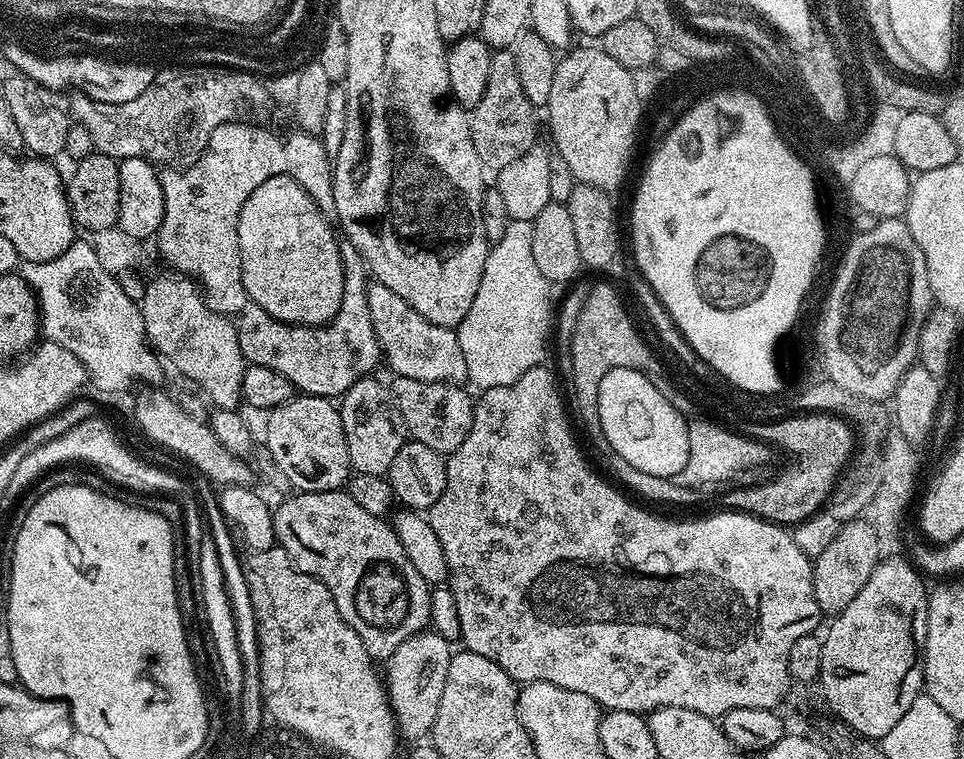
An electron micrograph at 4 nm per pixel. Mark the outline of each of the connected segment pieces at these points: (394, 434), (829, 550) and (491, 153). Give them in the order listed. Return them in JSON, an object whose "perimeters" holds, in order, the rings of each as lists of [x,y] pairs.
{"perimeters":[[[[372,379],[354,382],[354,386],[344,392],[338,407],[342,430],[346,434],[346,450],[351,471],[387,477],[390,462],[394,462],[398,450],[404,445],[406,429],[393,389],[389,385],[387,388],[380,380]]],[[[863,518],[851,520],[842,530],[838,530],[838,538],[822,550],[820,556],[815,557],[812,565],[812,577],[814,578],[814,598],[818,598],[818,606],[821,613],[835,614],[846,610],[850,602],[858,595],[858,590],[870,582],[870,574],[874,574],[876,565],[882,559],[881,538],[876,533],[874,526]]],[[[512,50],[493,51],[490,62],[490,78],[486,78],[486,94],[470,112],[474,150],[485,165],[496,164],[497,169],[510,166],[522,154],[537,147],[536,140],[537,109],[532,107],[530,98],[522,91],[522,78],[518,78],[516,53]]]]}

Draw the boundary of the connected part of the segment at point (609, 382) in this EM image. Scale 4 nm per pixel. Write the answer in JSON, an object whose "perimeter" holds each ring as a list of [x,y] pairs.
{"perimeter":[[[636,368],[610,370],[598,386],[598,418],[611,451],[626,458],[642,474],[673,478],[686,466],[689,421],[666,400],[648,374]]]}

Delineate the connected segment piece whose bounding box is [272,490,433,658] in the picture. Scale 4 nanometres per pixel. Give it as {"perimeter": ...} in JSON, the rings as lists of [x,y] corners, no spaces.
{"perimeter":[[[344,490],[334,492],[296,492],[295,494],[285,495],[279,502],[281,504],[275,505],[272,513],[277,545],[282,550],[286,550],[286,554],[290,554],[290,558],[298,570],[318,578],[318,582],[322,582],[322,586],[326,586],[326,590],[330,590],[330,594],[338,606],[338,614],[342,614],[342,618],[346,618],[346,622],[350,622],[350,626],[354,626],[354,630],[362,638],[362,646],[366,646],[366,650],[372,657],[380,658],[381,656],[381,658],[387,658],[392,656],[394,650],[398,650],[398,646],[402,646],[402,642],[406,642],[406,638],[425,631],[429,627],[428,619],[432,616],[433,589],[422,578],[422,574],[418,574],[418,570],[414,570],[414,565],[410,563],[410,558],[406,558],[406,550],[402,550],[402,542],[398,542],[395,527],[385,517],[366,514],[366,510],[362,510],[362,506],[358,506],[358,502],[354,502],[354,498],[350,498],[347,491]]]}

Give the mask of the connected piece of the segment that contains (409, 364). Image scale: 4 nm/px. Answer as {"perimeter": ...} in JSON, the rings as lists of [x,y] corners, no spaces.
{"perimeter":[[[375,282],[368,286],[370,322],[380,343],[383,359],[393,368],[396,376],[414,378],[418,382],[444,382],[463,385],[468,380],[466,358],[462,358],[462,346],[455,331],[443,328],[418,314],[414,306],[402,302],[390,286]]]}

